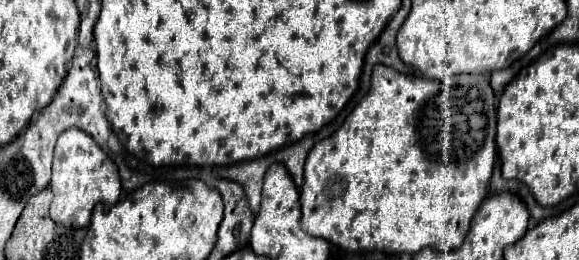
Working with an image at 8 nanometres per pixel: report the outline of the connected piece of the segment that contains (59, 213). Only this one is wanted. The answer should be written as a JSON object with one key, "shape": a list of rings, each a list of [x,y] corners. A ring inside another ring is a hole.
{"shape":[[[68,128],[60,134],[56,142],[50,190],[54,192],[50,218],[54,218],[54,222],[62,226],[86,228],[90,224],[90,214],[92,214],[94,204],[96,202],[108,202],[108,204],[118,202],[122,186],[120,186],[116,164],[96,144],[96,140],[80,128]]]}

